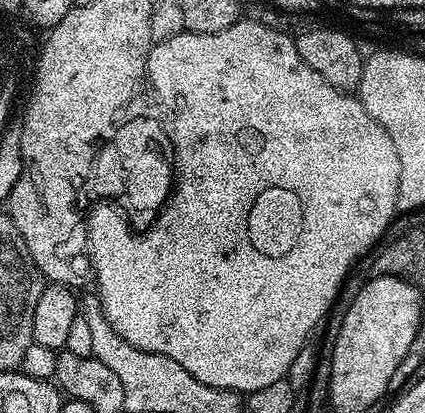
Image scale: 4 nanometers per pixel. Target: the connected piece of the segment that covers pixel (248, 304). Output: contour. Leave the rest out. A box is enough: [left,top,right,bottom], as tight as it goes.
[85,19,401,395]

